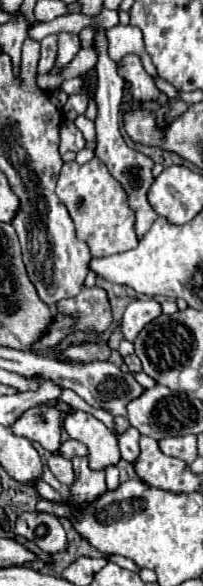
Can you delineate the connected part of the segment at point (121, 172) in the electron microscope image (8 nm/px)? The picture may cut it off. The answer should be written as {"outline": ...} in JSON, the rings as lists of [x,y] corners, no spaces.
{"outline":[[[97,28],[95,34],[95,48],[99,52],[99,62],[95,66],[97,70],[97,90],[95,90],[95,104],[97,104],[97,118],[95,118],[95,126],[97,126],[97,146],[95,146],[95,156],[107,166],[109,174],[121,184],[121,188],[127,194],[127,204],[129,208],[135,212],[135,232],[137,238],[141,240],[145,236],[145,232],[151,228],[151,224],[157,220],[157,212],[151,208],[151,204],[147,202],[147,192],[153,184],[153,160],[141,152],[131,150],[121,132],[119,132],[119,112],[121,112],[121,98],[123,98],[123,78],[115,72],[115,62],[109,58],[107,54],[107,40],[105,40],[105,30]]]}

